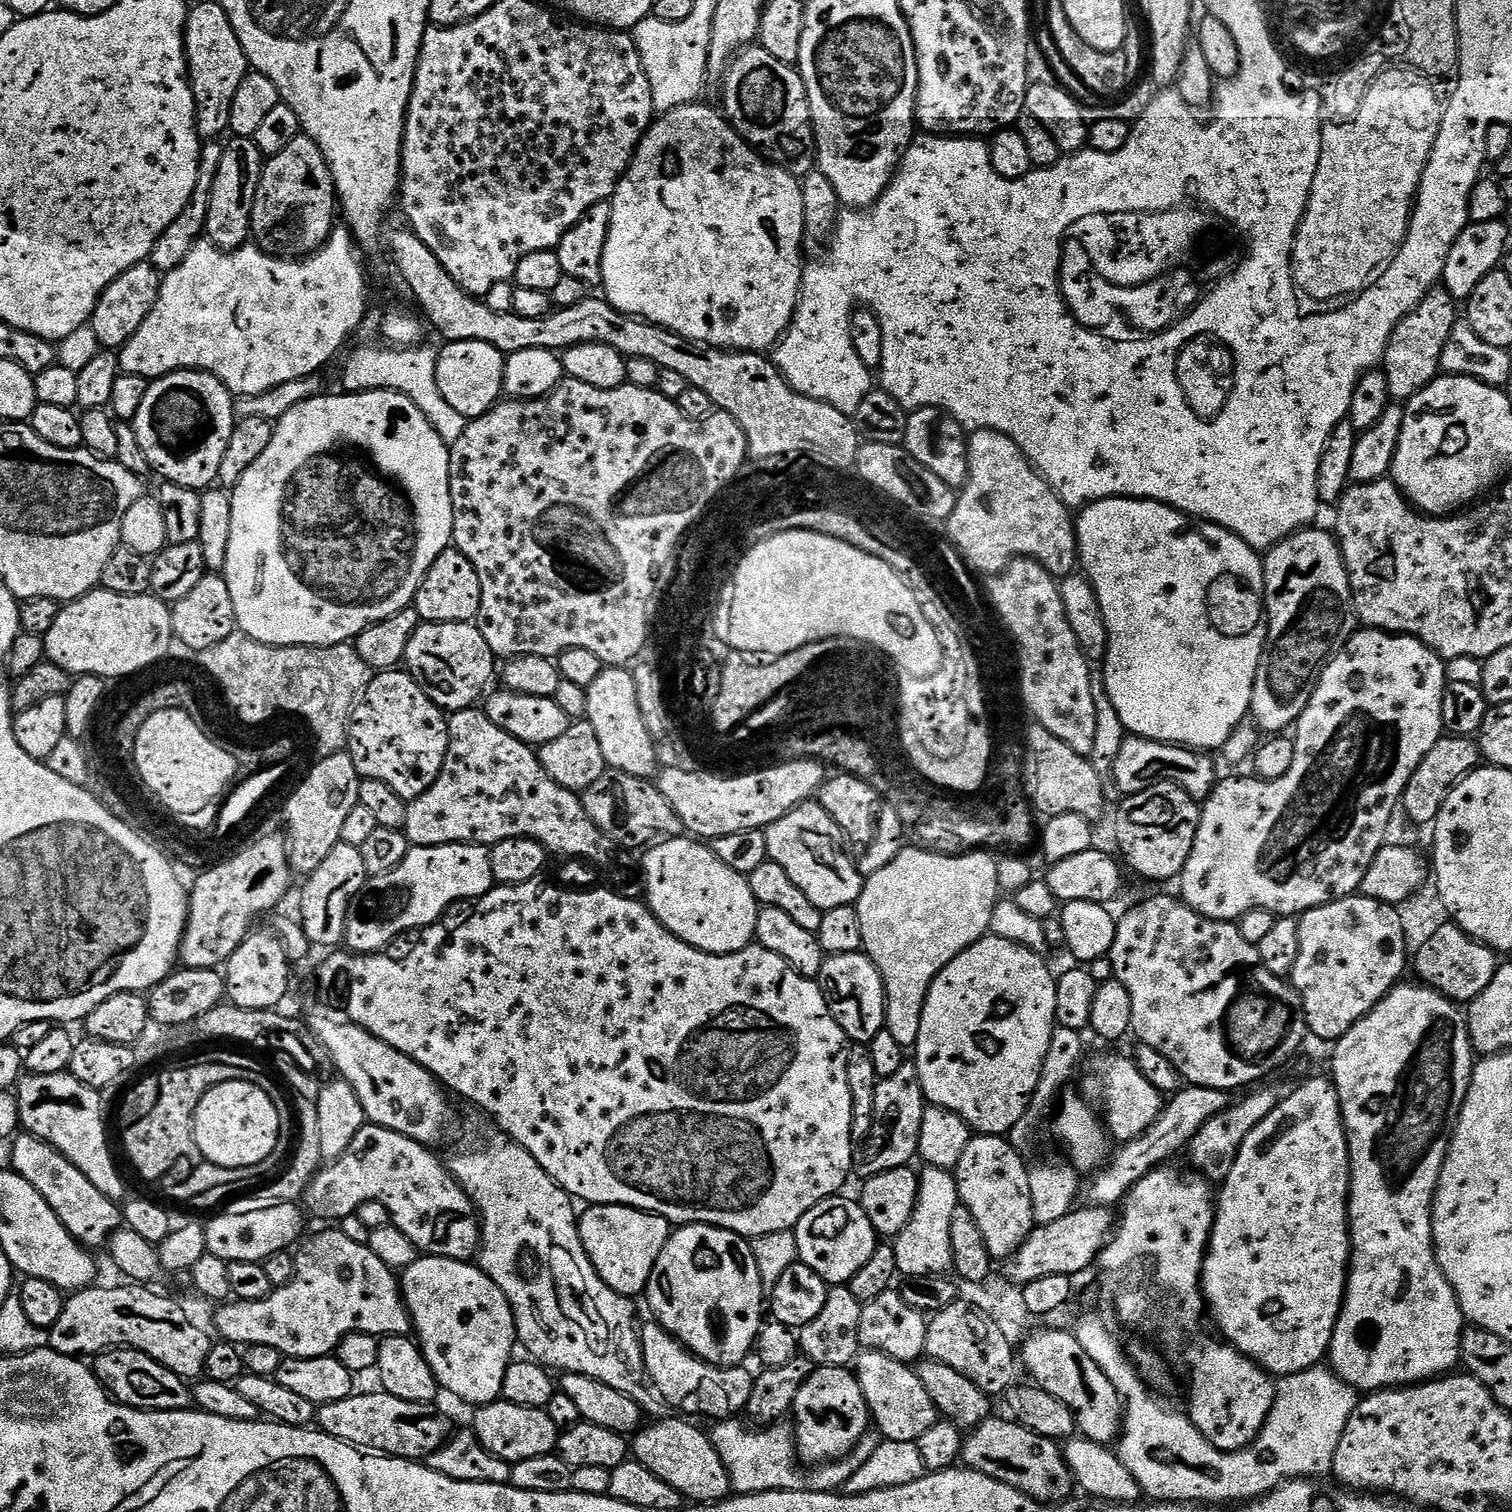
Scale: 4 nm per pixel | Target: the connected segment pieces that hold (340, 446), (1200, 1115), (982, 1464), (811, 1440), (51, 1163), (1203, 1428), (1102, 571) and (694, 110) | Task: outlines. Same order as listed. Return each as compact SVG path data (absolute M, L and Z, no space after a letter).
M373 388L370 392L349 392L340 396L321 394L303 400L294 406L281 420L275 421L270 446L242 474L235 488L231 489L232 517L230 518L230 550L226 550L226 562L222 569L225 582L230 586L230 598L234 598L234 614L239 631L263 644L279 648L303 646L325 648L335 644L355 641L369 624L377 624L398 610L409 607L415 601L418 590L438 554L452 544L452 503L450 502L449 445L430 426L430 422L418 410L418 406L402 392L391 388Z
M1184 1086L1175 1093L1160 1109L1160 1117L1151 1124L1141 1136L1119 1145L1114 1155L1105 1163L1104 1167L1095 1173L1090 1186L1089 1200L1099 1207L1115 1207L1119 1205L1130 1193L1133 1185L1139 1184L1155 1168L1163 1168L1175 1152L1180 1152L1189 1147L1192 1139L1218 1114L1228 1109L1230 1103L1229 1093L1214 1090L1206 1086Z
M989 1418L979 1424L965 1439L962 1460L975 1472L986 1474L1006 1486L1014 1486L1040 1504L1063 1504L1073 1499L1078 1485L1070 1466L1064 1461L1064 1449L1057 1441L1034 1434L1015 1419Z
M817 1367L802 1390L798 1390L795 1416L796 1451L799 1459L808 1466L844 1459L870 1431L868 1403L855 1371L848 1368Z
M20 1134L15 1137L14 1143L11 1171L26 1178L26 1182L30 1182L30 1186L46 1198L50 1210L58 1214L58 1222L70 1230L77 1242L89 1250L103 1249L122 1227L121 1205L106 1198L106 1194L102 1194L102 1190L98 1190L98 1186L94 1186L94 1182L90 1182L90 1178L86 1178L74 1162L70 1162L56 1148L51 1148L46 1141L31 1134Z
M1192 1336L1184 1348L1184 1360L1192 1371L1192 1389L1188 1392L1192 1403L1190 1419L1218 1450L1237 1452L1255 1442L1264 1428L1276 1401L1278 1384L1255 1360L1213 1336Z
M1093 500L1079 513L1075 525L1078 560L1098 594L1098 602L1102 606L1102 614L1108 627L1108 650L1102 660L1102 683L1114 710L1118 710L1118 718L1122 718L1125 729L1131 735L1158 740L1162 744L1178 744L1193 750L1223 749L1230 734L1249 715L1254 682L1268 642L1268 621L1264 606L1264 566L1257 549L1251 548L1245 540L1239 540L1234 533L1219 528L1217 524L1209 524L1199 518L1189 518L1177 508L1159 504L1157 500Z
M695 102L678 106L676 109L663 113L642 138L642 142L636 151L636 156L632 160L630 167L628 167L628 173L618 182L616 192L612 195L610 201L612 217L610 218L610 230L606 238L606 250L602 258L602 289L604 288L605 292L603 292L603 295L606 297L608 303L614 305L620 312L626 312L641 320L649 320L652 324L657 324L660 328L668 328L671 332L676 332L680 336L685 336L691 340L700 340L703 344L715 344L718 348L764 354L779 341L785 330L788 329L788 324L792 320L796 304L799 302L800 279L803 278L805 267L802 261L800 262L800 251L803 250L804 244L806 245L806 237L804 235L804 207L802 206L802 184L797 177L787 172L785 168L779 168L777 164L773 164L772 161L764 159L763 155L761 155L757 149L753 148L751 144L746 143L746 141L736 133L736 129L728 123L727 119L725 119L717 109L716 113L714 109L707 108L707 106L702 103L703 102Z

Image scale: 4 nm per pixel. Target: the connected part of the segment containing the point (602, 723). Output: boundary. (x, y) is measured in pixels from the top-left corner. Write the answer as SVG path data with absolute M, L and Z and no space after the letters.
M605 666L602 674L598 674L598 678L587 690L586 719L590 726L594 726L594 734L598 734L598 742L602 746L602 754L609 769L634 774L634 778L643 780L655 777L658 772L658 767L656 768L658 744L653 740L642 718L642 710L638 706L635 675L624 666Z

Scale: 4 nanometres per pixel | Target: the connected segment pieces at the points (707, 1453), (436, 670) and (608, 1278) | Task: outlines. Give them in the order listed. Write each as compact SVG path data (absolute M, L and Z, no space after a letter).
M684 1418L660 1420L657 1424L641 1427L630 1440L631 1455L650 1474L658 1474L662 1482L670 1482L674 1490L683 1494L685 1501L696 1500L697 1505L718 1504L733 1495L732 1479L720 1457L720 1451L712 1445L707 1431L695 1428L695 1423Z
M421 622L418 630L414 630L414 638L410 638L410 646L406 648L404 655L404 664L409 676L416 679L424 688L432 701L438 705L441 710L447 710L449 713L461 712L463 708L471 708L477 703L476 699L480 695L485 695L484 687L492 680L492 675L497 675L498 658L486 646L486 638L482 638L480 631L476 629L475 623L467 624L429 624Z
M597 1204L583 1209L578 1216L582 1246L596 1273L618 1294L629 1298L647 1289L654 1266L674 1228L665 1216L627 1208L624 1204Z

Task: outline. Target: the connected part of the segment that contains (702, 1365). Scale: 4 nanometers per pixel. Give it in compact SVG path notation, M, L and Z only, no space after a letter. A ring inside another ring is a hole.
M649 1322L648 1325L643 1325L640 1328L640 1345L644 1351L644 1370L647 1379L652 1380L654 1387L660 1391L660 1396L669 1404L670 1407L676 1408L676 1412L683 1414L688 1409L688 1404L694 1400L696 1396L696 1386L704 1386L706 1388L706 1380L704 1374L718 1374L726 1378L726 1396L718 1396L712 1394L712 1410L707 1417L709 1421L719 1422L722 1420L730 1420L739 1417L741 1413L747 1409L750 1402L750 1394L752 1393L753 1373L747 1372L747 1367L737 1366L735 1368L720 1368L714 1364L714 1370L710 1370L708 1364L708 1372L706 1372L707 1362L700 1360L688 1348L685 1348L675 1336L672 1336L660 1324ZM730 1384L730 1386L728 1386ZM730 1394L730 1396L728 1396Z

